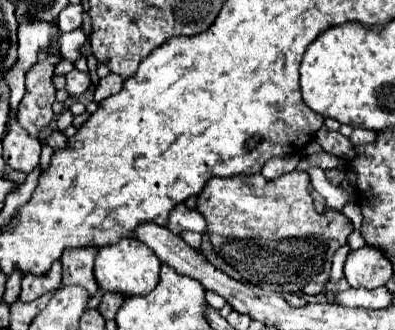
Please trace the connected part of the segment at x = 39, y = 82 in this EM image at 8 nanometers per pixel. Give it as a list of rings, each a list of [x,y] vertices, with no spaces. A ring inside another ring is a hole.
[[[55,45],[49,51],[49,55],[51,57],[47,61],[37,61],[37,65],[33,65],[27,73],[27,93],[19,103],[17,113],[21,127],[27,129],[27,133],[35,139],[43,129],[47,129],[53,123],[55,117],[51,109],[51,105],[55,103],[55,87],[51,85],[51,77],[53,67],[59,61],[55,59],[55,55],[59,55],[59,47]]]

